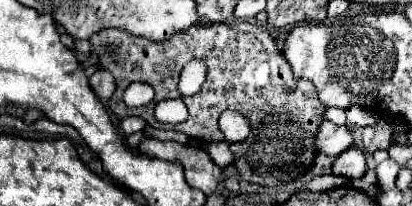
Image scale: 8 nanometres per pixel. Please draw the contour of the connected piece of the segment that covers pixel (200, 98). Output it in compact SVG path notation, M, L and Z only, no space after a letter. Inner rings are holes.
M200 23L200 25L192 25L192 29L184 29L180 33L174 33L172 39L168 39L168 41L148 41L144 37L132 37L132 33L124 33L124 29L102 29L100 33L94 33L90 37L90 43L94 47L94 53L100 55L102 69L110 71L116 77L116 91L110 97L108 107L118 117L124 119L128 115L138 115L150 127L182 131L188 137L210 143L210 141L224 141L224 133L220 133L220 127L218 127L220 113L226 111L226 109L236 109L242 115L246 115L252 123L252 131L250 131L248 139L238 141L238 143L230 143L230 149L236 155L234 165L238 167L244 181L256 183L256 185L262 185L262 187L274 187L274 185L280 185L280 183L294 181L300 173L304 173L312 165L312 159L316 155L314 139L316 139L318 125L324 119L324 105L318 101L316 89L310 81L292 77L292 69L290 69L288 61L284 59L282 51L276 47L272 35L264 27L258 27L258 25L252 25L252 23L234 23L234 25L226 25L226 23L204 25L204 23ZM192 59L200 59L202 63L206 63L208 73L206 73L206 81L200 87L200 91L186 97L178 91L178 79L180 79L184 65ZM132 81L150 83L156 91L154 101L148 103L146 107L138 107L138 109L124 107L122 105L122 93ZM162 99L182 99L188 107L188 113L190 113L188 119L184 123L178 123L178 125L162 125L160 121L156 121L154 119L154 107Z

